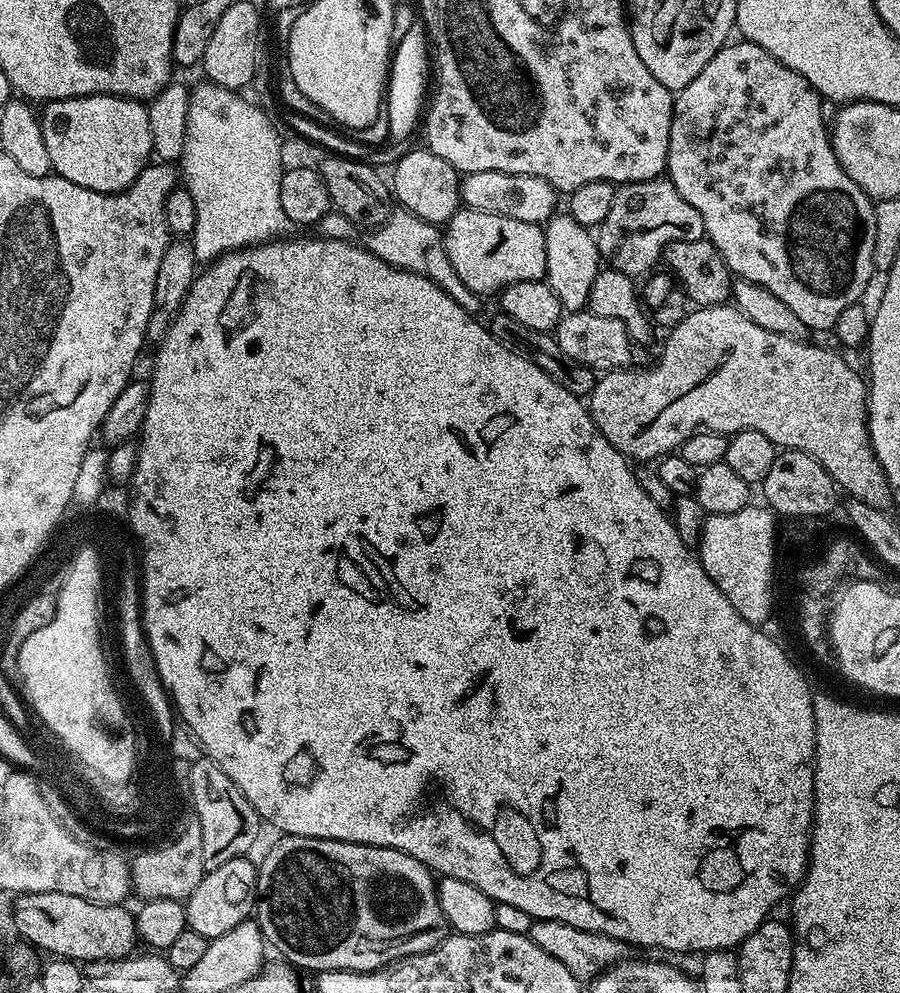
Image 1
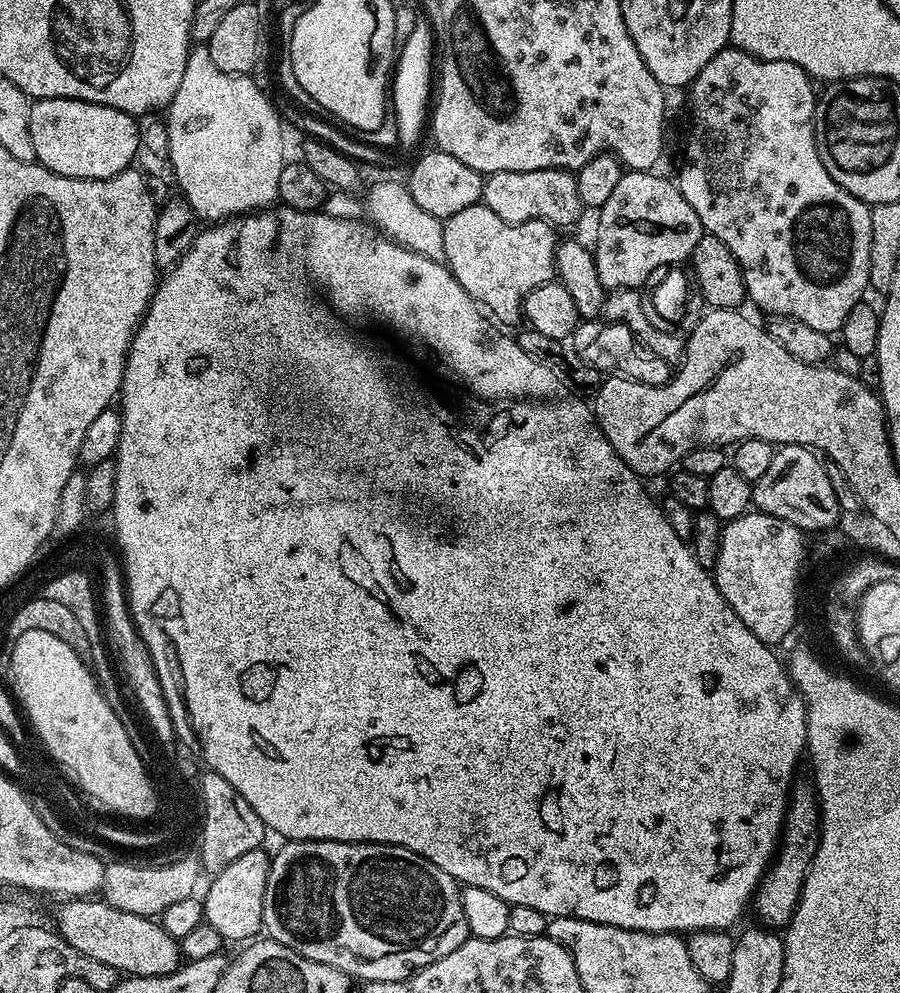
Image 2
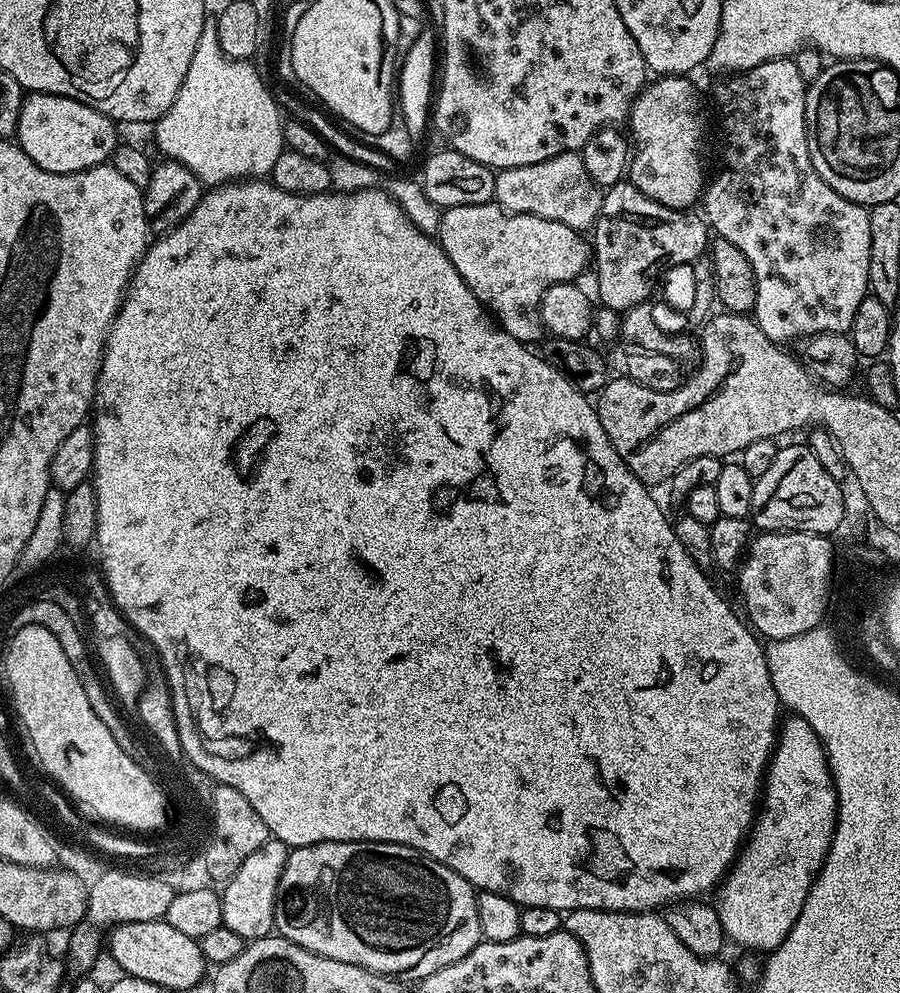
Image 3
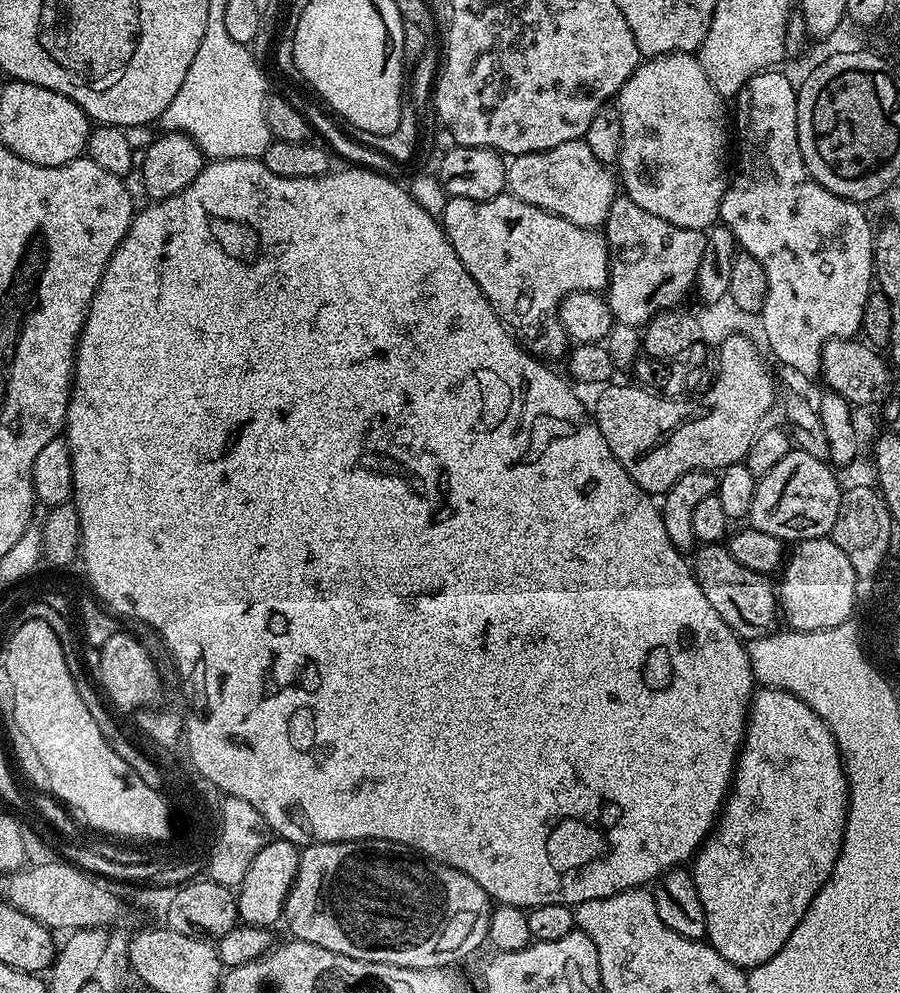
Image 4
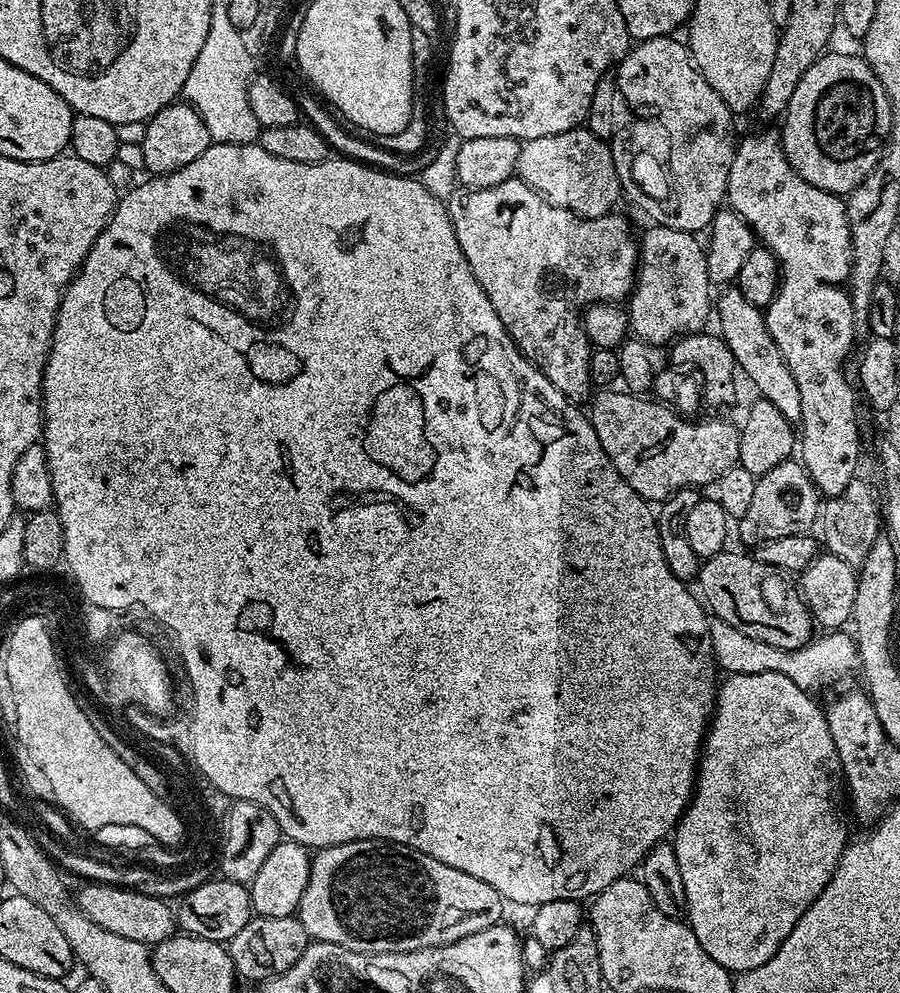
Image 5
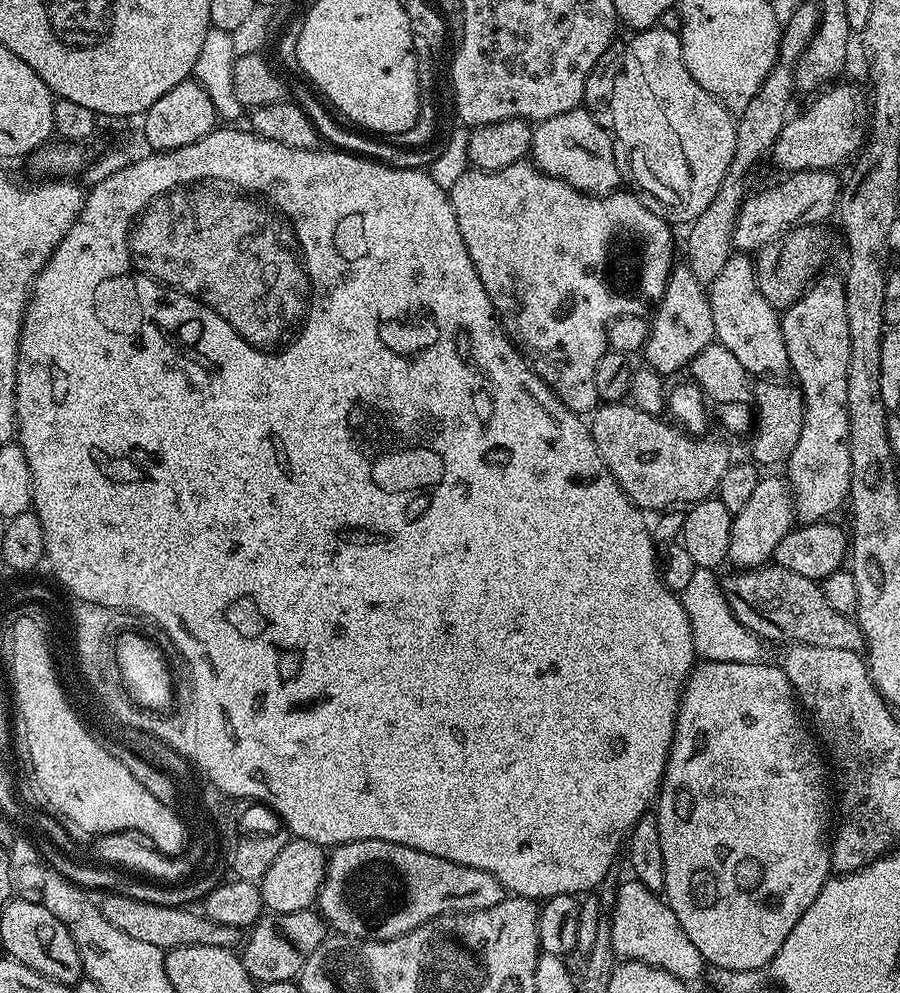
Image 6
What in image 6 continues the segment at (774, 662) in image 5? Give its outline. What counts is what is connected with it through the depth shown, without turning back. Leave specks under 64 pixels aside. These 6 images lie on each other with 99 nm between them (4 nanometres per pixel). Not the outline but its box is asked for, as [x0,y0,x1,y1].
[678,568,762,664]

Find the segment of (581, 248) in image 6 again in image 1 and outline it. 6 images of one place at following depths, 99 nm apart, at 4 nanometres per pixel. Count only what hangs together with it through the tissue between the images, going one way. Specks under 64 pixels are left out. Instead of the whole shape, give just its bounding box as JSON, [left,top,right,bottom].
[443,207,546,298]

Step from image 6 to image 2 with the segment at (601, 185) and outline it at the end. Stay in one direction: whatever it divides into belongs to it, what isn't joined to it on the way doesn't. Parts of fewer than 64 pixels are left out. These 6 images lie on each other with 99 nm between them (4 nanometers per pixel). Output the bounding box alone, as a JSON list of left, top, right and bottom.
[482,168,582,224]

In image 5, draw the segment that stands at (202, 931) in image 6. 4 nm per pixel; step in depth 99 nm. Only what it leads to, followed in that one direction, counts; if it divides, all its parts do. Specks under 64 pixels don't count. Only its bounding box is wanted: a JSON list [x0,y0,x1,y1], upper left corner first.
[75,882,177,946]

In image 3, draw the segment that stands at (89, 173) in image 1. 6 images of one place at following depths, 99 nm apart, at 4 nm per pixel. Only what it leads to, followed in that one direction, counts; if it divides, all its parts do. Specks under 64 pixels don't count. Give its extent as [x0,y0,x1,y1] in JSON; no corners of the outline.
[15,92,118,174]

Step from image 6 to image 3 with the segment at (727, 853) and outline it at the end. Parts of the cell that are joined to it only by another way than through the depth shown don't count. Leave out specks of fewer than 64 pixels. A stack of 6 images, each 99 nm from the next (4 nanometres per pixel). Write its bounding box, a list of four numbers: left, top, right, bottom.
[714,715,836,954]

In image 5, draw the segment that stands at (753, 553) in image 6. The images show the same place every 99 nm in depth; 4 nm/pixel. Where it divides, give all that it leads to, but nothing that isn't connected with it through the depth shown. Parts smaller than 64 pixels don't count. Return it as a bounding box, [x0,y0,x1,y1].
[739,459,822,546]

